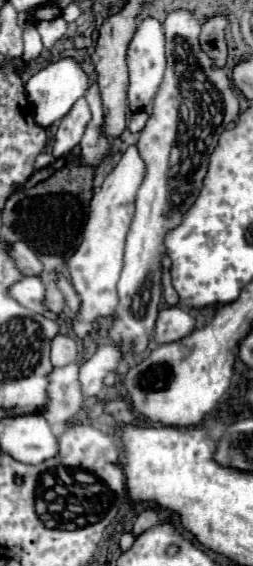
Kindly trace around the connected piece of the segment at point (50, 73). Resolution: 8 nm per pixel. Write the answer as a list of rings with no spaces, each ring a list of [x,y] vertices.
[[[65,58],[65,60],[59,60],[55,64],[49,64],[47,68],[39,70],[37,74],[33,74],[29,78],[29,82],[25,84],[25,90],[27,90],[27,96],[29,96],[31,104],[35,106],[37,124],[47,128],[49,124],[61,120],[71,110],[75,100],[85,94],[85,90],[87,90],[87,74],[79,68],[77,60]]]

